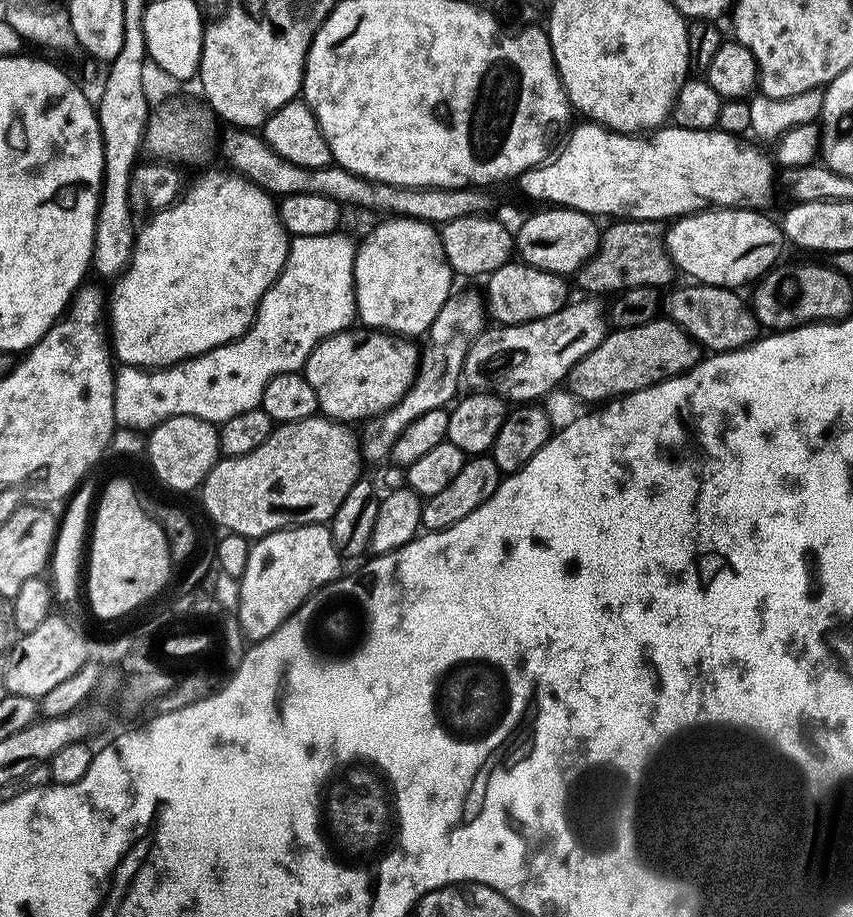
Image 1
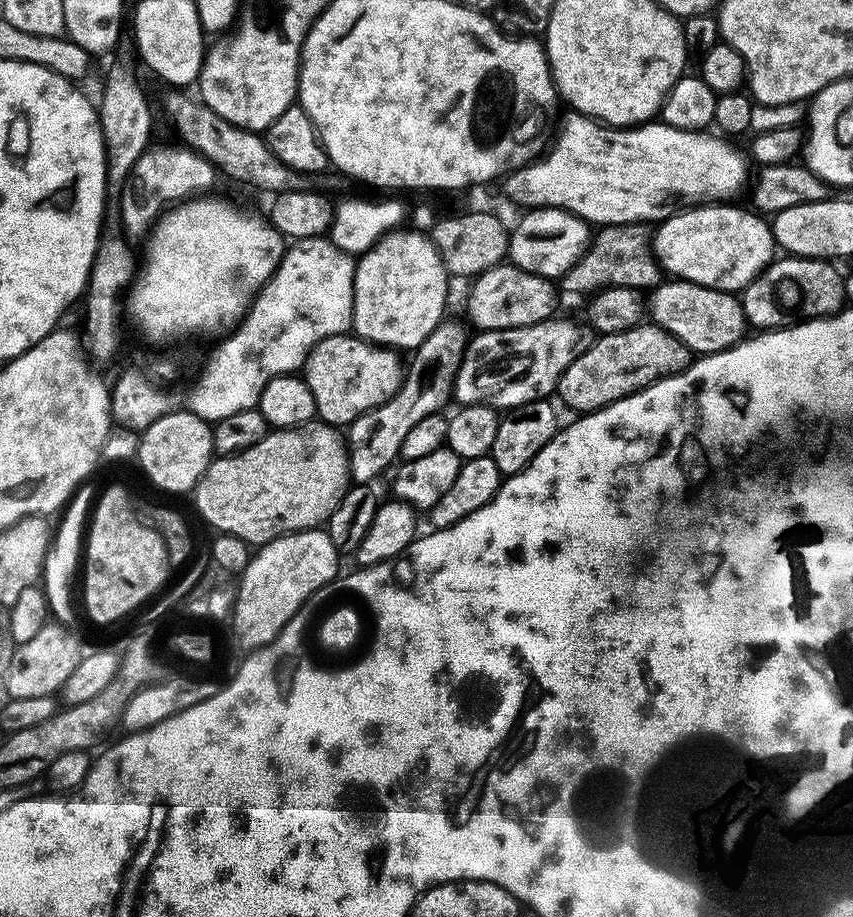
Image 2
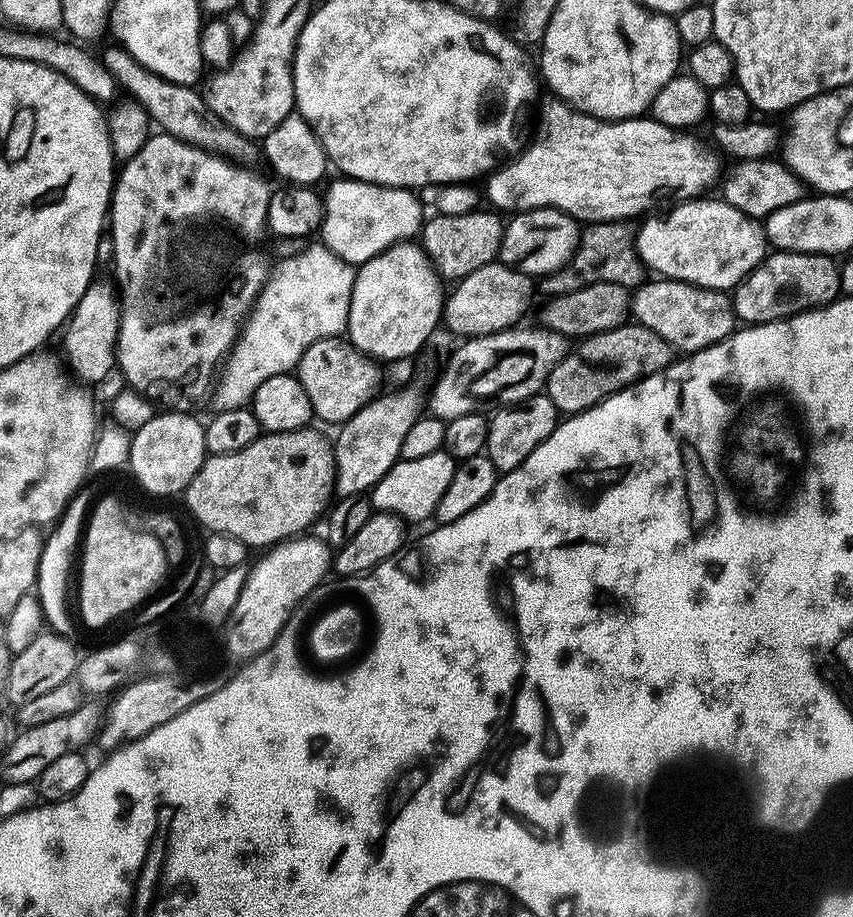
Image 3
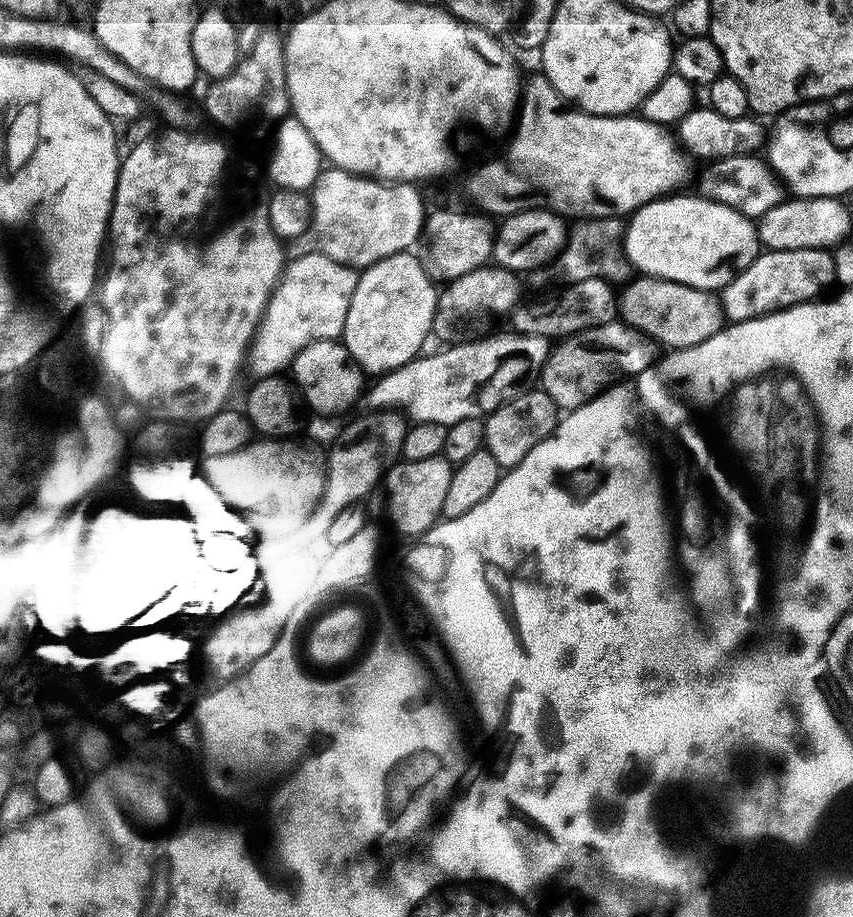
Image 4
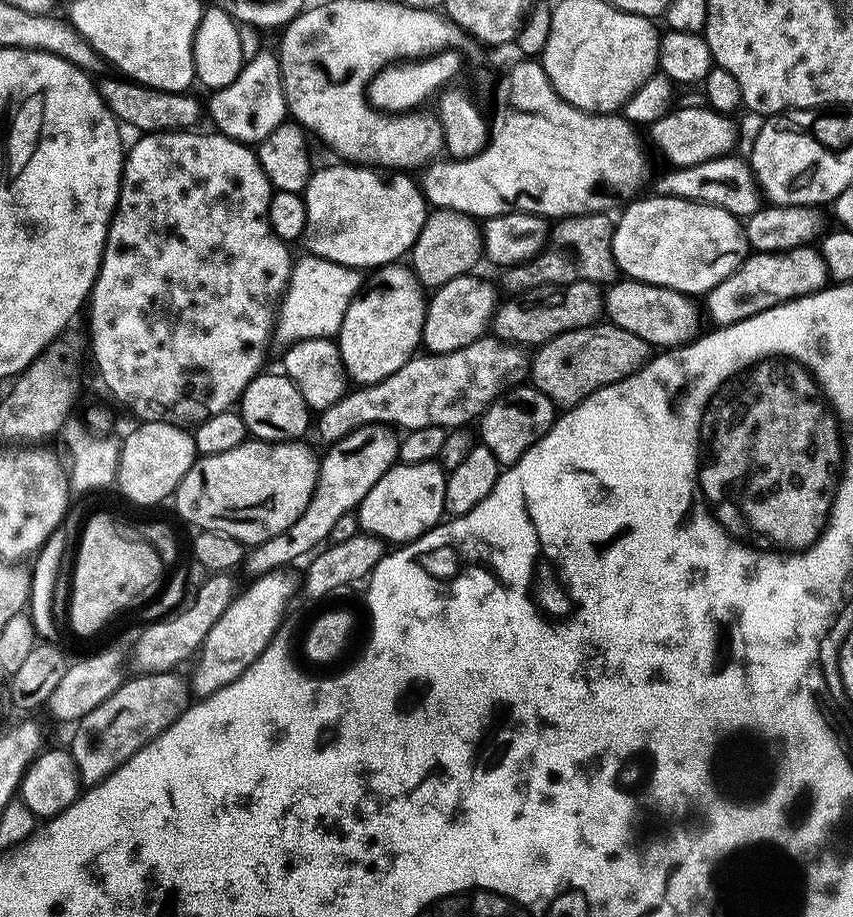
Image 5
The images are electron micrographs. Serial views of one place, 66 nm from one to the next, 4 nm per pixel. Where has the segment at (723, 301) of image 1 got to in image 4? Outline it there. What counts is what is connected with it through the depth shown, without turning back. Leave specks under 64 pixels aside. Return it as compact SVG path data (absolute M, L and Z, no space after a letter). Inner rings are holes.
M643 274L629 279L619 289L618 316L623 323L647 334L657 345L664 347L665 344L668 350L693 348L698 342L706 342L706 338L718 334L726 324L724 308L711 291Z

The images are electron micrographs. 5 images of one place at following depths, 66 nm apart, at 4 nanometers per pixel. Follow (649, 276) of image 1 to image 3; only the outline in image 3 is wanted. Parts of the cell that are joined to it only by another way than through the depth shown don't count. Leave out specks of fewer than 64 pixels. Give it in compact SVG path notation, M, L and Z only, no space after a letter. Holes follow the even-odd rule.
M601 220L587 225L580 233L580 240L576 244L576 252L571 260L560 269L552 273L543 281L549 297L570 294L582 286L590 286L598 282L614 282L618 286L635 290L645 283L646 265L636 253L636 232L631 223L623 220Z

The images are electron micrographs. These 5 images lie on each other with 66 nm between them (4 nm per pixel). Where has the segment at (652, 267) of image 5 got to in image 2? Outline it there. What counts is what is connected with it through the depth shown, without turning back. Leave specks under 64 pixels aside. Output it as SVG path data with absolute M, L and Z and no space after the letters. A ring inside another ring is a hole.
M724 202L697 206L681 210L663 221L650 240L661 269L665 273L672 272L668 274L673 277L733 294L755 280L772 263L772 251L778 248L771 223L747 207L728 206Z

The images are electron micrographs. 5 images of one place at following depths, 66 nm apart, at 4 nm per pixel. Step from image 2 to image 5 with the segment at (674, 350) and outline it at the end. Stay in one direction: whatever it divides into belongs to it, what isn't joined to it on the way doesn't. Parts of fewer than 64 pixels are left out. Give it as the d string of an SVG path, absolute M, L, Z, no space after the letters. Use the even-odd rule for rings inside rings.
M597 322L588 328L558 334L554 339L539 345L533 352L536 353L530 356L530 364L532 360L531 387L537 388L539 392L546 394L560 406L581 404L590 394L639 372L650 359L650 345L642 338L638 338L638 334L630 334L630 330L622 330L607 322Z

